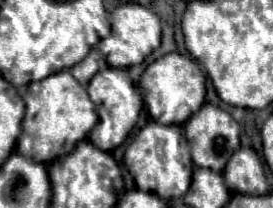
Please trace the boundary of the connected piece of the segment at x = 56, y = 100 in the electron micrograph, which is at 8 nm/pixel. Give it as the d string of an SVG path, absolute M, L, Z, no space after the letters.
M68 70L56 72L40 82L32 82L24 102L26 114L22 120L22 134L17 140L16 151L34 162L52 162L54 158L70 154L98 122L94 102Z

